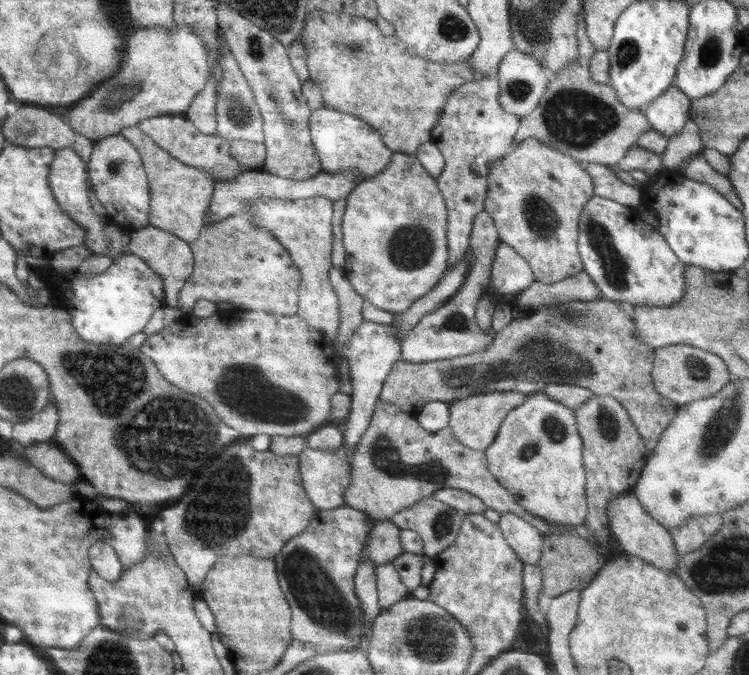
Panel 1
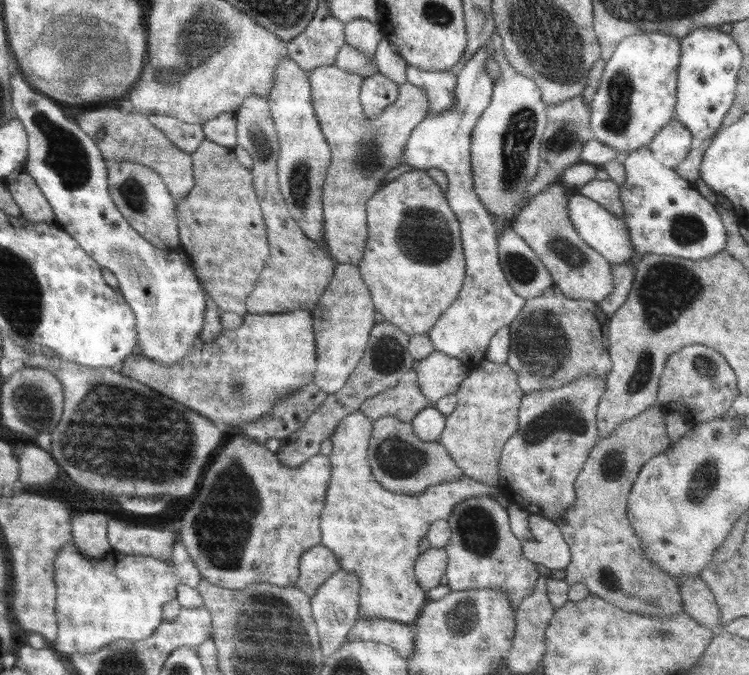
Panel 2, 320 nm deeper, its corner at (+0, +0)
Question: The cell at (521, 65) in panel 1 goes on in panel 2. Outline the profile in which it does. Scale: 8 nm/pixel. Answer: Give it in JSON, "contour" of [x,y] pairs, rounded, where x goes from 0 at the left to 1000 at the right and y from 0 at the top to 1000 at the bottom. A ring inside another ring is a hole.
{"contour":[[[661,44],[654,55],[660,65],[668,114],[660,123],[653,157],[641,172],[629,200],[629,256],[633,286],[646,308],[661,320],[669,320],[673,335],[682,336],[690,314],[702,304],[704,276],[720,250],[721,212],[729,191],[730,156],[724,151],[718,127],[705,114],[694,111],[678,93],[670,71],[670,56]]]}

